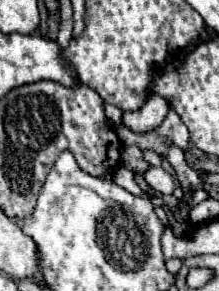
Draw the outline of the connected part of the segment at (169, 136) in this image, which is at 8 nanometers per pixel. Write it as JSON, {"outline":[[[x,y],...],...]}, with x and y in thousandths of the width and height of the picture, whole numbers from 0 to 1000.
{"outline":[[[776,371],[749,419],[676,454],[603,454],[594,440],[530,440],[530,460],[566,502],[630,502],[639,515],[694,515],[758,543],[776,502],[813,502],[822,515],[858,509],[858,440],[831,426],[813,392]]]}

